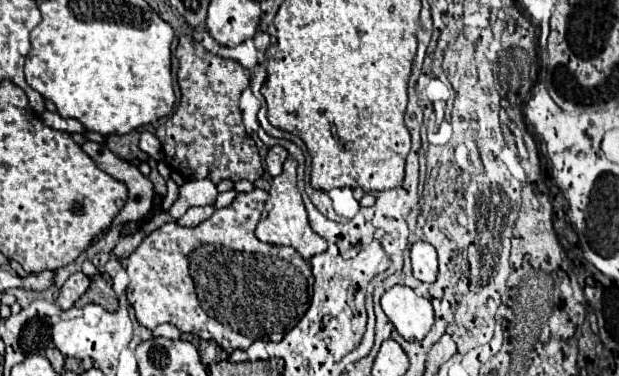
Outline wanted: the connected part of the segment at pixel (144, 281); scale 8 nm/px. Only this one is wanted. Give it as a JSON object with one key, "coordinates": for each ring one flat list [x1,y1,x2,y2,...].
{"coordinates":[[255,187,251,193,239,193,229,207,215,209,215,213,209,219,205,219,203,223,199,223,195,227,181,227,177,221,173,221,173,223,165,223,163,227,159,227,151,235,147,235,143,239,143,243,127,259,127,275,131,279,129,289,127,289,127,299,129,299,129,303,133,305,135,313,137,313,137,321,143,327,147,327,147,329,155,329,161,323,171,323,181,333,195,333,201,339,213,339,213,341,217,341,227,353,233,353,235,349,243,349,245,351,251,343,255,343,259,339,263,339,263,341,275,341,275,343,281,341,285,337,285,333,289,333,301,321,301,317,307,313,307,309,309,309,309,285,311,285,313,277,311,277,309,263,293,247,279,247,279,245,261,243,255,237,255,225,261,219,261,213,263,213,267,197,269,195,263,189]]}

